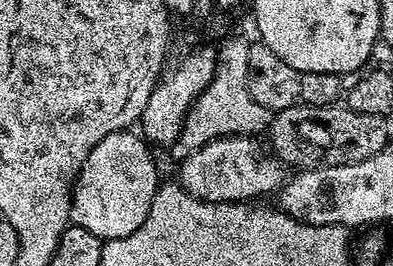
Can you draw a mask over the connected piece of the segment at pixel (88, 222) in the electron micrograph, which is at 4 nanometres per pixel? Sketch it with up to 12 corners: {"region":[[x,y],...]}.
{"region":[[132,130],[100,140],[71,223],[103,242],[138,231],[160,185]]}

